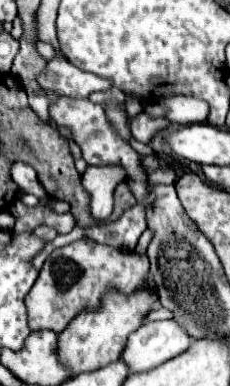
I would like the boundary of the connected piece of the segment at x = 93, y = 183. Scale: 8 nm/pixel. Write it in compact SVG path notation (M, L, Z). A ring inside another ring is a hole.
M83 158L75 161L76 169L83 174L82 185L92 197L90 211L96 219L106 219L112 213L112 191L126 179L126 171L118 165L90 165Z

